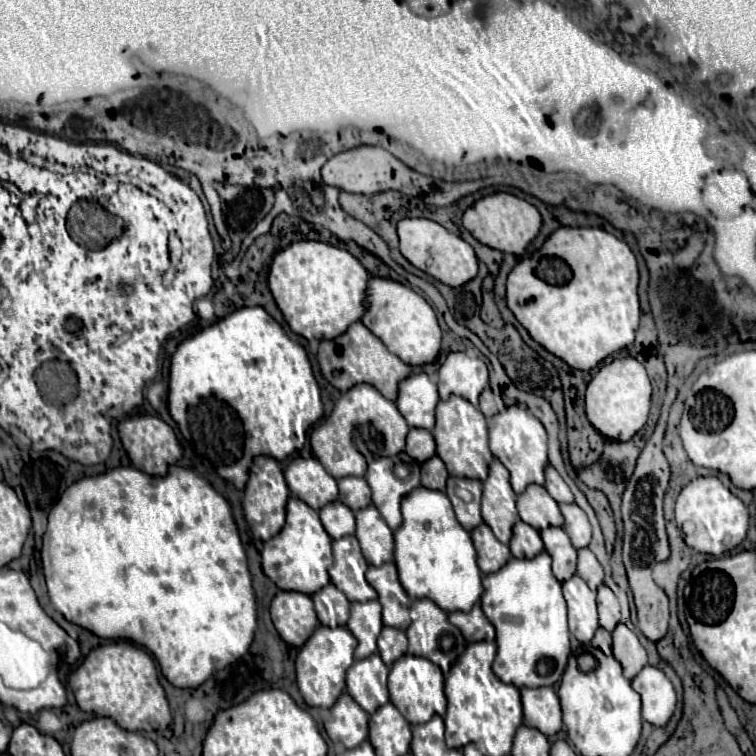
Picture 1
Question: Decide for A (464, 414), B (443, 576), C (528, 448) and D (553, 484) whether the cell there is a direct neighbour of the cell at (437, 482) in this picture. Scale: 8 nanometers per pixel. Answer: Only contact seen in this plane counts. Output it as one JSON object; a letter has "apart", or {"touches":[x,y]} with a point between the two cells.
{"A":{"touches":[444,464]},"B":{"touches":[431,488]},"C":"apart","D":"apart"}

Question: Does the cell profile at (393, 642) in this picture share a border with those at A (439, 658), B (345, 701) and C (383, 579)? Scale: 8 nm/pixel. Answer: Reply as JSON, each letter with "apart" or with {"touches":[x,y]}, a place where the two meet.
{"A":{"touches":[407,642]},"B":"apart","C":{"touches":[395,627]}}

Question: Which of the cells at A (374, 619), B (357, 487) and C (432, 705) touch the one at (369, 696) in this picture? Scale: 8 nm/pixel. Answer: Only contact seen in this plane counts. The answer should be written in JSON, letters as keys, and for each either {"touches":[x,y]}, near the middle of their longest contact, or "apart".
{"A":{"touches":[366,657]},"B":"apart","C":{"touches":[386,684]}}

